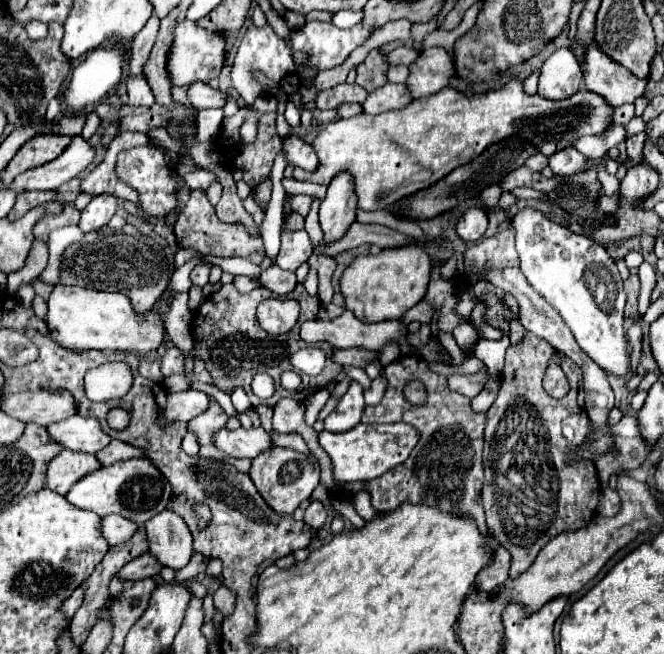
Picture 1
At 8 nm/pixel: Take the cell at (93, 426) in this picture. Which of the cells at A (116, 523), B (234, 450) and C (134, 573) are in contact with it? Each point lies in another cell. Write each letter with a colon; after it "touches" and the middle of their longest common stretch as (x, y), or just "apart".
A: apart
B: apart
C: apart

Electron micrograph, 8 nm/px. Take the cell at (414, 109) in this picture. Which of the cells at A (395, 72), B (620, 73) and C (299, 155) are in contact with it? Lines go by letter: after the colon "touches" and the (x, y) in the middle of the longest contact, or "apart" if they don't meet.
A: apart
B: touches (600, 95)
C: touches (318, 159)

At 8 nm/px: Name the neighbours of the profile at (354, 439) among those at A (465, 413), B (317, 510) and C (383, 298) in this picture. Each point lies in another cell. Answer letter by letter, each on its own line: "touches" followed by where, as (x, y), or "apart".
A: touches (410, 452)
B: apart
C: apart

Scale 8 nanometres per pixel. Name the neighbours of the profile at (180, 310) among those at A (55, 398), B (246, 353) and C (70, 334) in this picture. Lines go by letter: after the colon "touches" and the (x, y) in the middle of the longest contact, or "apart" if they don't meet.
A: apart
B: touches (194, 344)
C: touches (165, 326)

